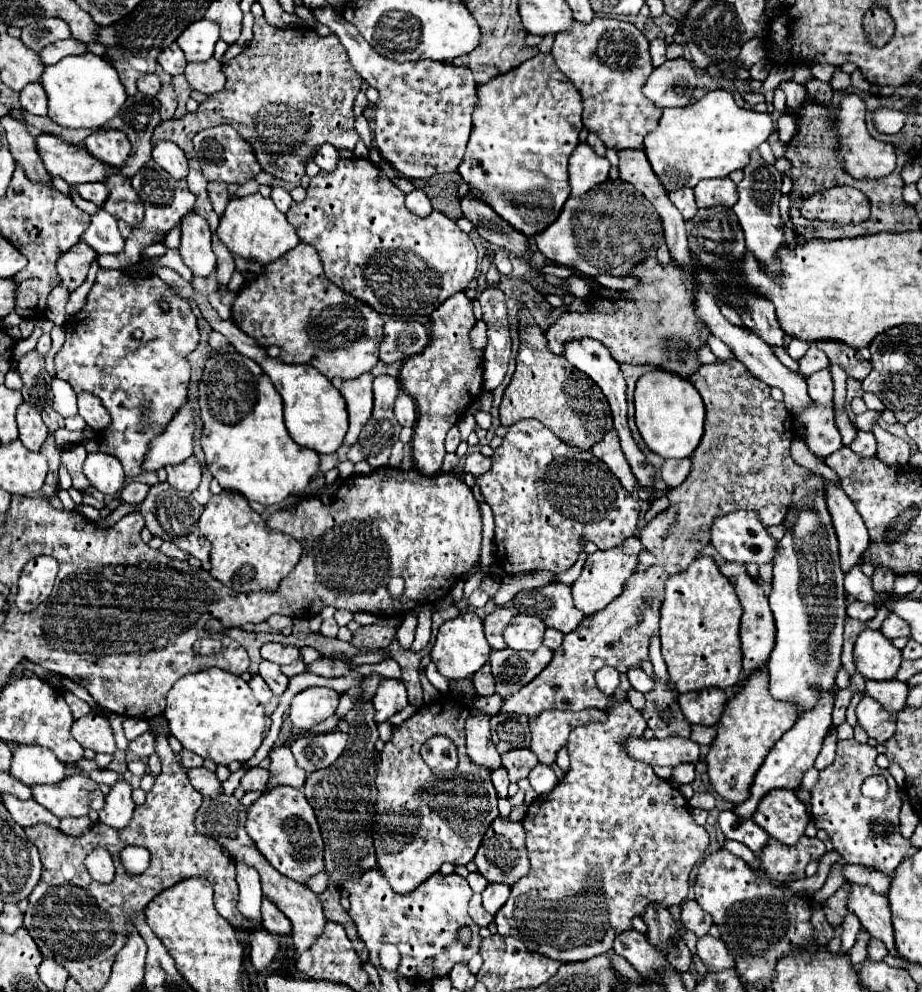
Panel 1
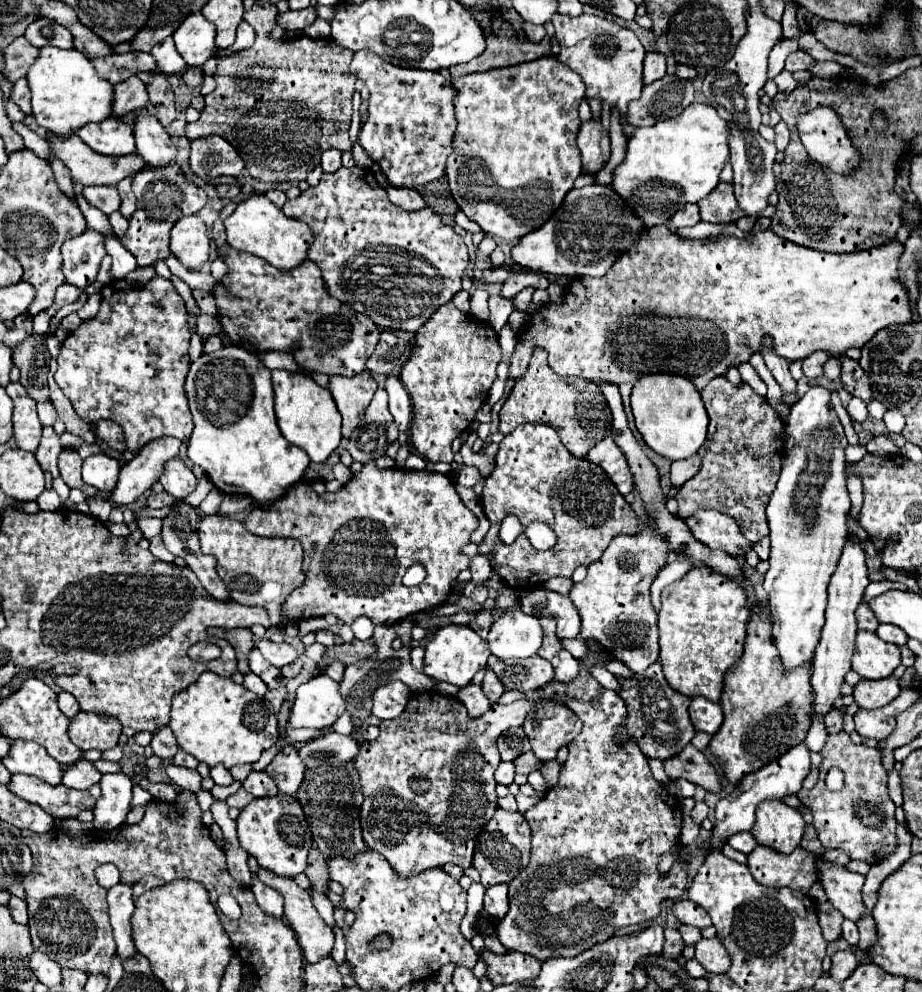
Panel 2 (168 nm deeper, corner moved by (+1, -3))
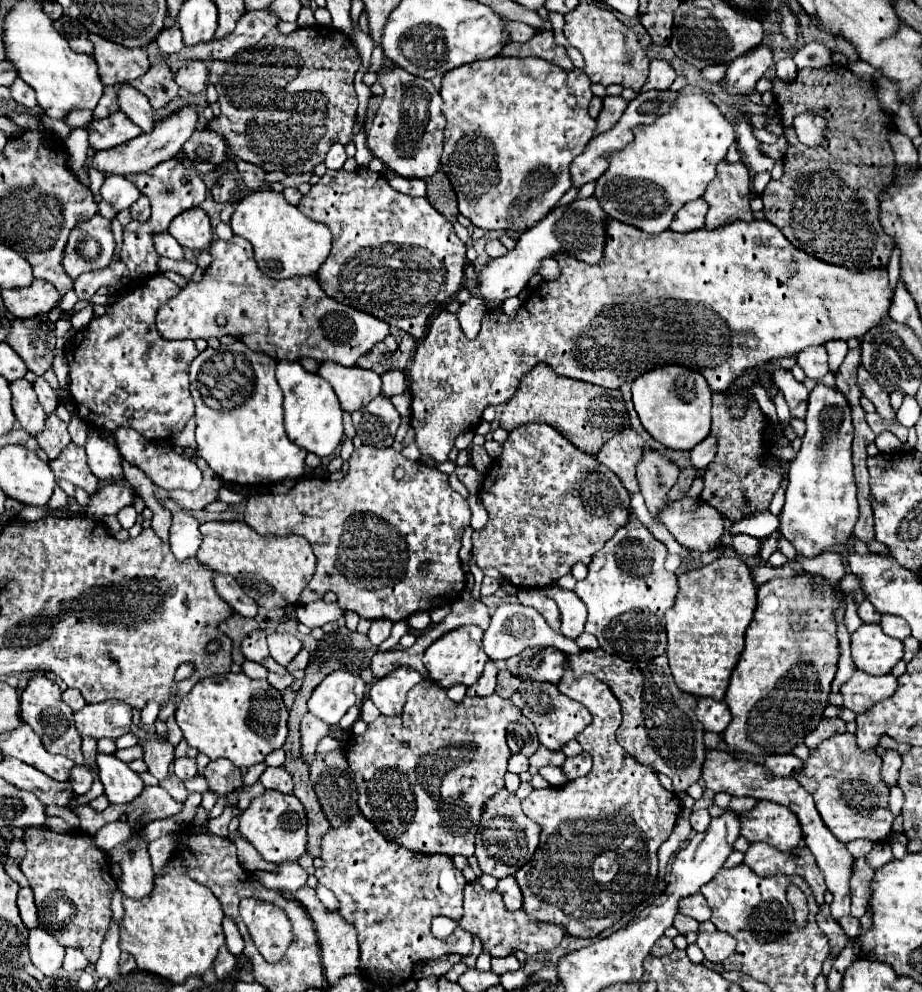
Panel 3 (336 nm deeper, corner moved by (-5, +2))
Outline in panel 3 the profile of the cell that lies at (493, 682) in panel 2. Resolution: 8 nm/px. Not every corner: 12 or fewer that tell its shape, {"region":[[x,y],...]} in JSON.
{"region":[[500,671],[496,693],[510,699],[520,687],[520,679]]}

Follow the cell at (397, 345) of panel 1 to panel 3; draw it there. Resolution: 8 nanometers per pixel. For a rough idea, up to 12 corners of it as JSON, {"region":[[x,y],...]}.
{"region":[[392,335],[362,355],[356,365],[382,375],[398,367]]}

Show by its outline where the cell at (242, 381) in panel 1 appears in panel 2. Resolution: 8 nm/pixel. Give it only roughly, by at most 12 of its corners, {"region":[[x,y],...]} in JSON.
{"region":[[240,346],[190,364],[188,458],[268,504],[310,458],[282,436],[270,370]]}

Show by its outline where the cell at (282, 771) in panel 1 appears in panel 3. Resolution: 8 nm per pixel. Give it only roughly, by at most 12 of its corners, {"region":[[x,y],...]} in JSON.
{"region":[[312,713],[302,719],[302,755],[310,763],[330,725]]}

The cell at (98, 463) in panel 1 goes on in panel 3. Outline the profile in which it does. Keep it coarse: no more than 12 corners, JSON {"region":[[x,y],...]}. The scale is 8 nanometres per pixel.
{"region":[[88,431],[88,467],[100,481],[124,477],[118,447]]}

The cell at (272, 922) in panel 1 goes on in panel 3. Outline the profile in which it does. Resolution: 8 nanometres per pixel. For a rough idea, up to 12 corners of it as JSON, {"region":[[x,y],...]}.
{"region":[[286,861],[272,873],[258,871],[264,887],[294,893],[308,873]]}

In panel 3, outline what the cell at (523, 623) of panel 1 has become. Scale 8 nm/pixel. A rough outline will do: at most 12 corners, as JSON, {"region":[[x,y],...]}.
{"region":[[504,601],[484,631],[490,659],[528,647],[575,655],[574,640],[556,633],[532,607]]}

